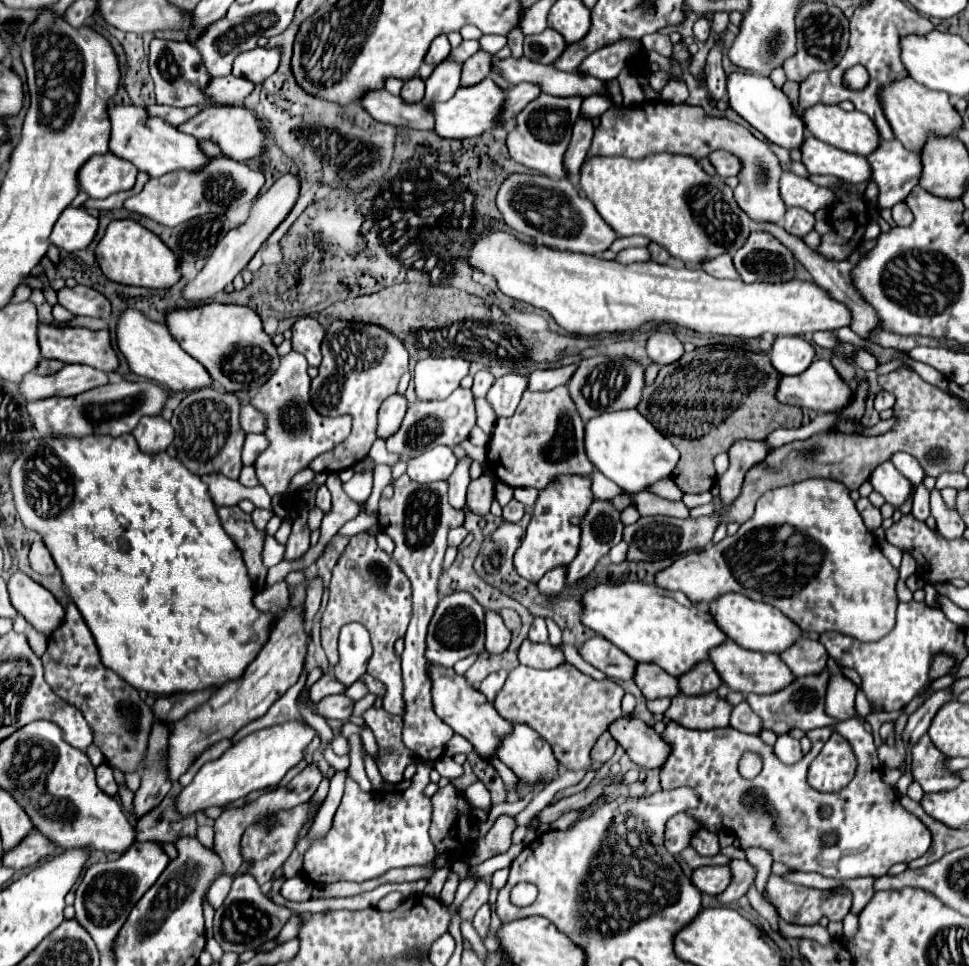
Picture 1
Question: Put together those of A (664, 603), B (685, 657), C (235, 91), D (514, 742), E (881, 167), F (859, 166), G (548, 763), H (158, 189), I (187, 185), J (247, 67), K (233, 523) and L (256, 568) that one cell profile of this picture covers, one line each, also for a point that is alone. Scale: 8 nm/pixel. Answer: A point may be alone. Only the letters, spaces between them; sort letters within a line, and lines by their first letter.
A B
C
D G
E
F
H I
J
K L

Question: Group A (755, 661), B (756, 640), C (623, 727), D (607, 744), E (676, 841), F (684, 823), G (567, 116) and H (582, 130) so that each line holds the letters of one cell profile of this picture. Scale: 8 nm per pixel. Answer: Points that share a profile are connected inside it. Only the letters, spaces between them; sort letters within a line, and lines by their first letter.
A
B
C
D
E F
G
H

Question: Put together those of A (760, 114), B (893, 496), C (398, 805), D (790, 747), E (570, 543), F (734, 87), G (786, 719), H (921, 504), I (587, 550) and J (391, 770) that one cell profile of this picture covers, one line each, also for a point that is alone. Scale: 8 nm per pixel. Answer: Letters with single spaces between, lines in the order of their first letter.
A F
B
C
D
E
G
H
I
J

